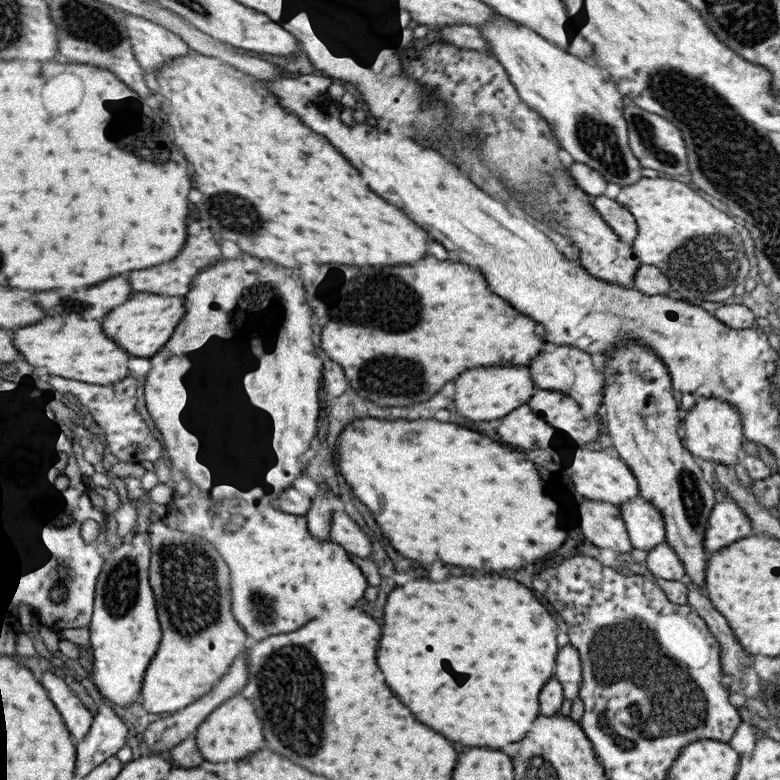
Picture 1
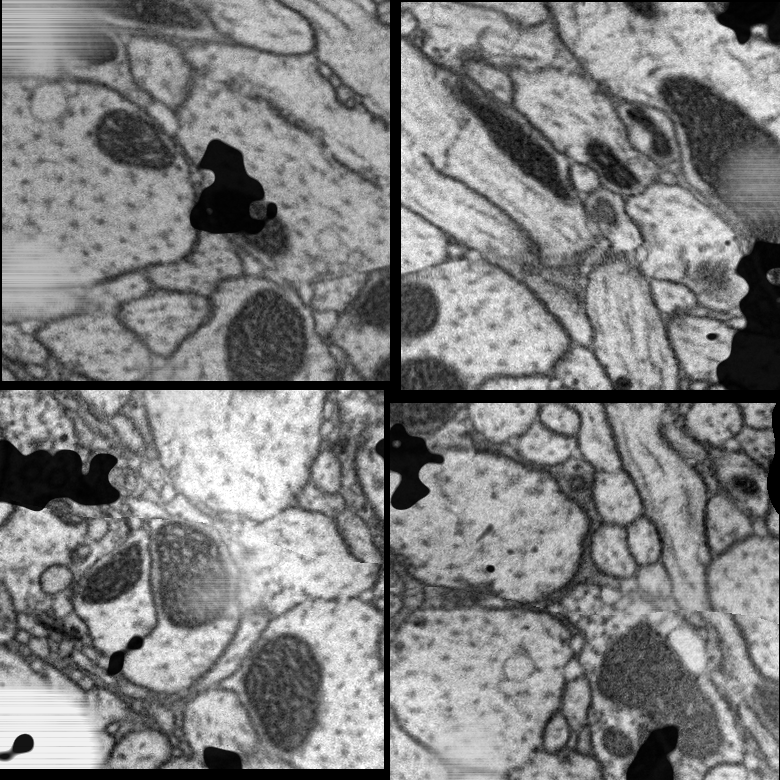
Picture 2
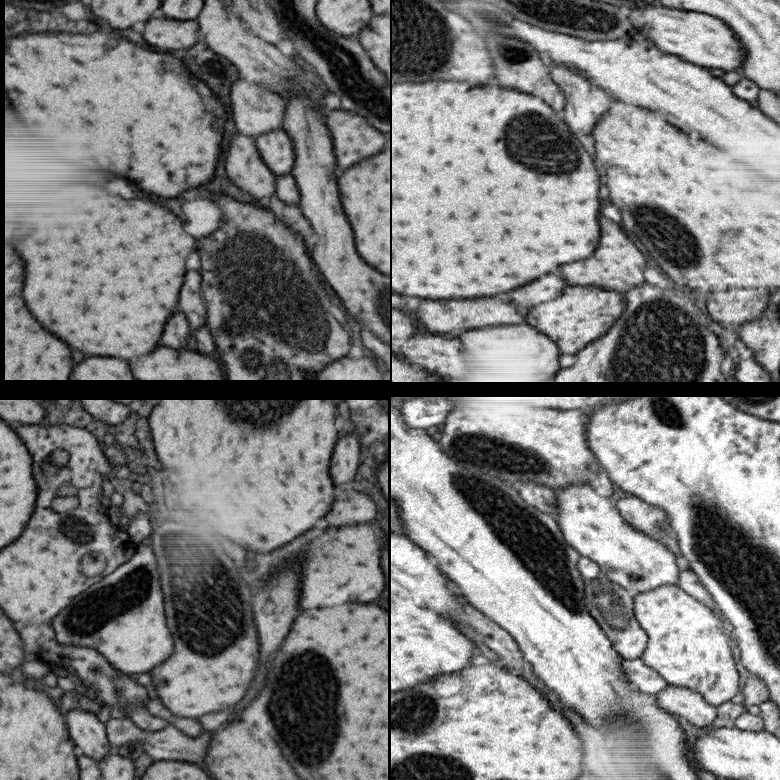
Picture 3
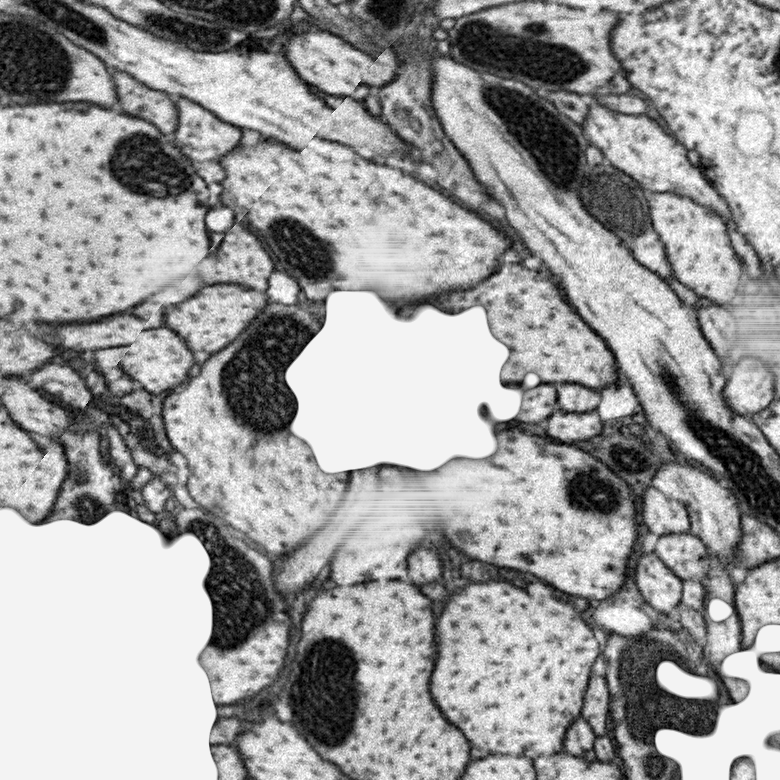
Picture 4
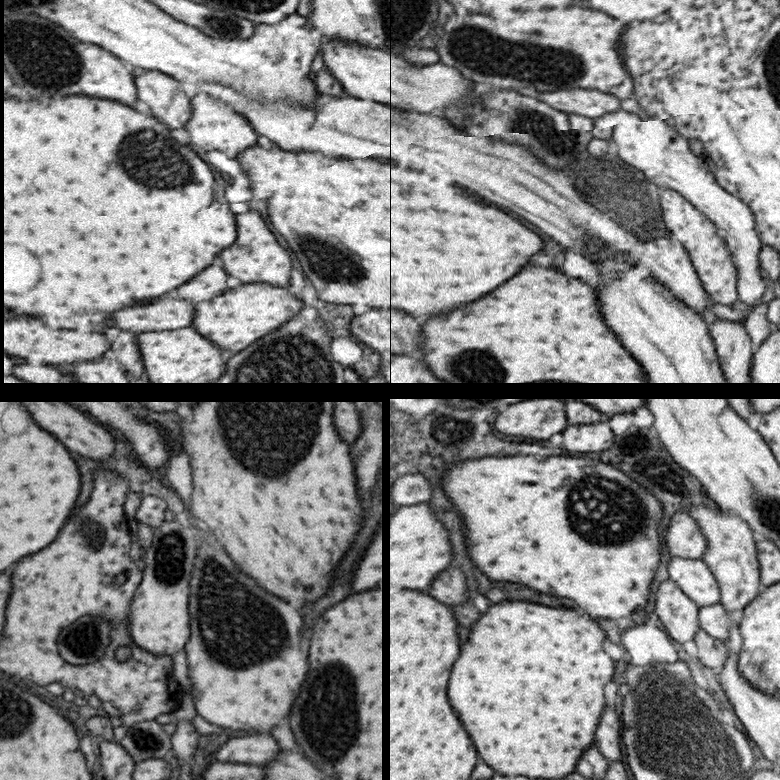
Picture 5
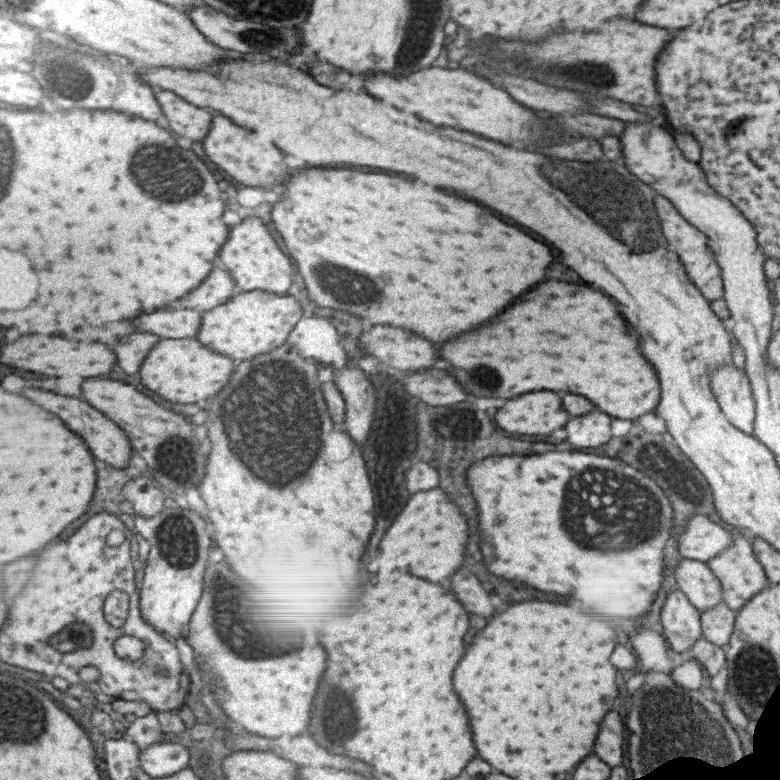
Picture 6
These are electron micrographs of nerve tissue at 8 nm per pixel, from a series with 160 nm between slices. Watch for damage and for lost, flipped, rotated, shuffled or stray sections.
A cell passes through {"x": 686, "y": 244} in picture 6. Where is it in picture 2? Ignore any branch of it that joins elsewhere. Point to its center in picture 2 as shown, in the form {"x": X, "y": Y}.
{"x": 686, "y": 244}

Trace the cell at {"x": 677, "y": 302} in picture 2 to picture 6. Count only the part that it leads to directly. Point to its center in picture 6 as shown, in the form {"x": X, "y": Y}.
{"x": 730, "y": 387}

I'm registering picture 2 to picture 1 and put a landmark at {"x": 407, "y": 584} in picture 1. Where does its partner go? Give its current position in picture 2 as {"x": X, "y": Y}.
{"x": 412, "y": 605}

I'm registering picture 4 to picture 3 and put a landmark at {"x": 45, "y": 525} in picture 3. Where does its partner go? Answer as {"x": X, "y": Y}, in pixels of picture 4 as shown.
{"x": 54, "y": 507}

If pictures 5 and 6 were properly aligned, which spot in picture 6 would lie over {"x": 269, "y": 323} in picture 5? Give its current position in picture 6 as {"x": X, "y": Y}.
{"x": 255, "y": 332}

